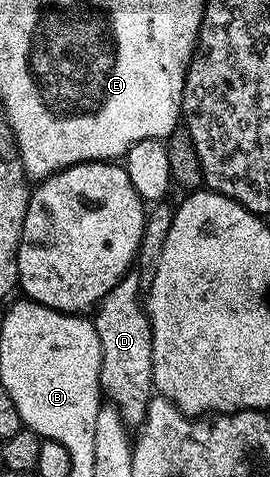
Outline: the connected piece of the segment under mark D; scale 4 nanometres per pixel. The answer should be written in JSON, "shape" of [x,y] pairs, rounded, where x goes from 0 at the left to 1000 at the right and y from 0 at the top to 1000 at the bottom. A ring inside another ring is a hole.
{"shape":[[[478,566],[348,648],[348,677],[378,734],[370,811],[396,845],[419,847],[463,891],[515,893],[541,878],[548,841],[563,836],[563,681],[526,635],[511,574]]]}

